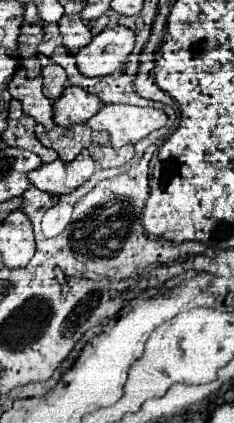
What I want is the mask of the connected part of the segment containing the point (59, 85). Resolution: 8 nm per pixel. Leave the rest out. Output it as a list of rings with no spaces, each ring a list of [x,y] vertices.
[[[41,63],[43,65],[43,93],[47,99],[57,99],[63,89],[65,89],[65,81],[67,81],[67,73],[55,65],[55,63]]]

